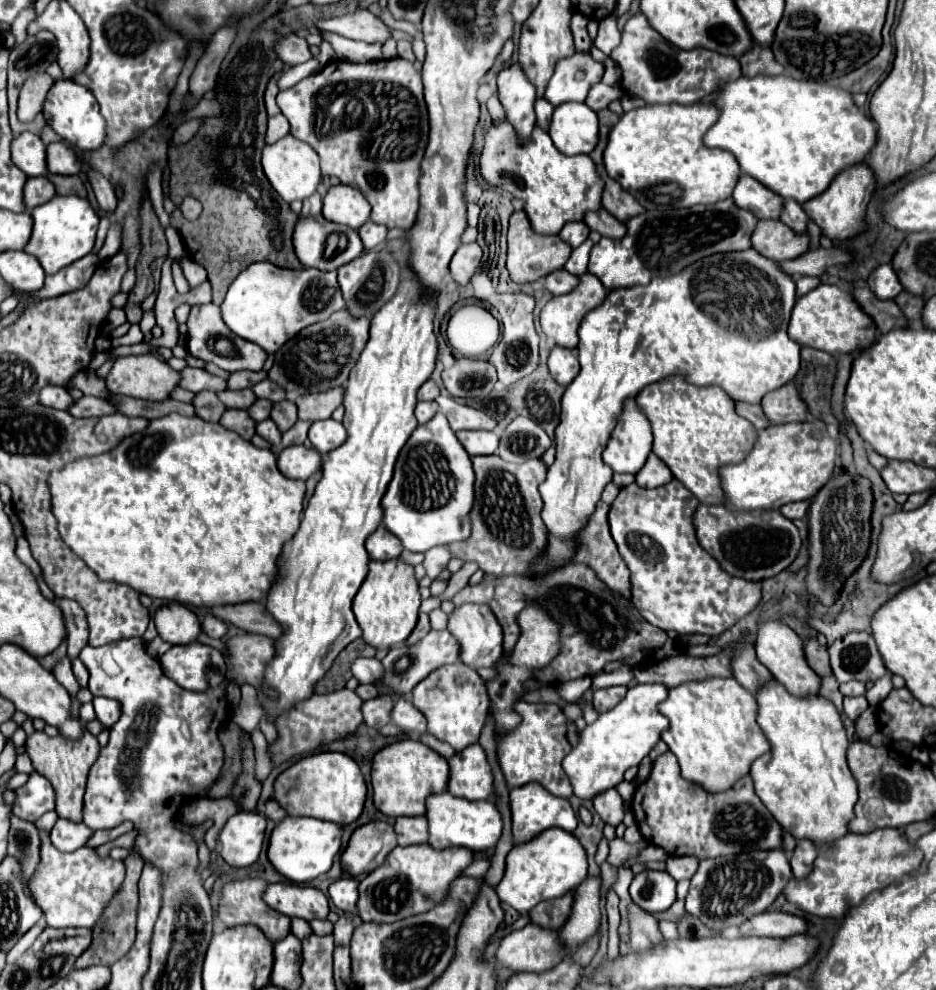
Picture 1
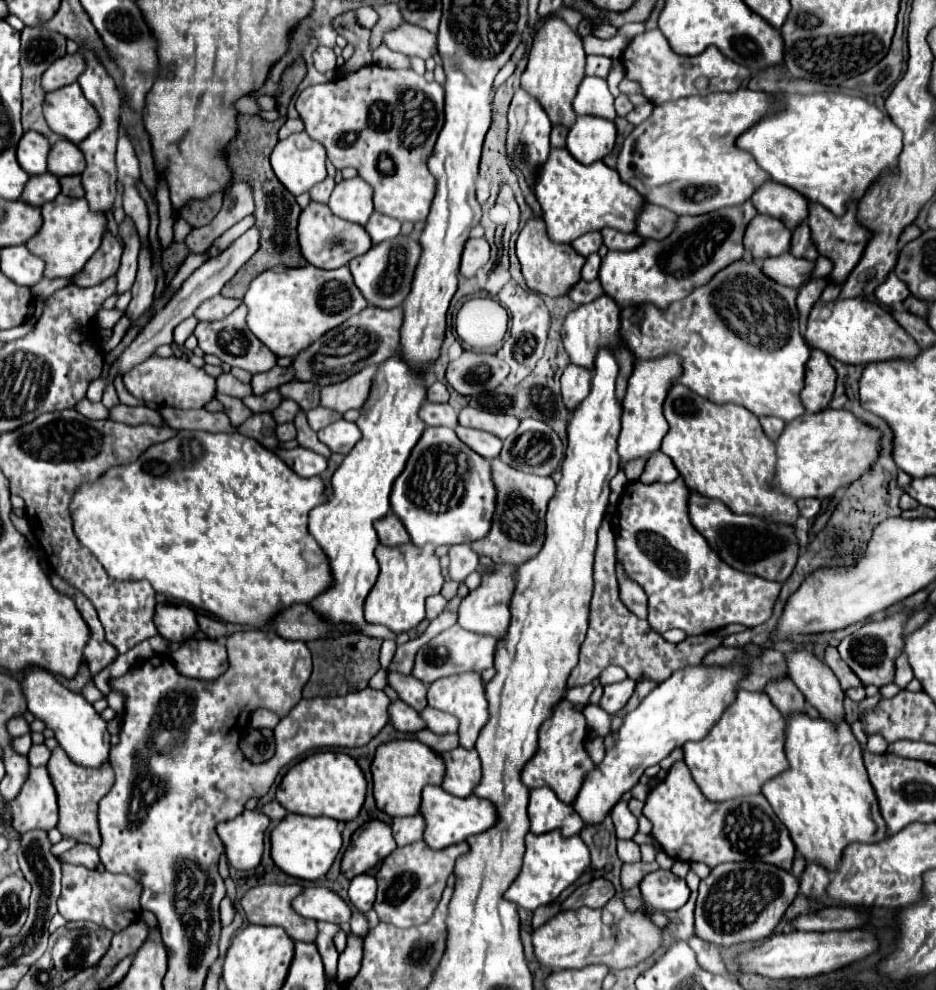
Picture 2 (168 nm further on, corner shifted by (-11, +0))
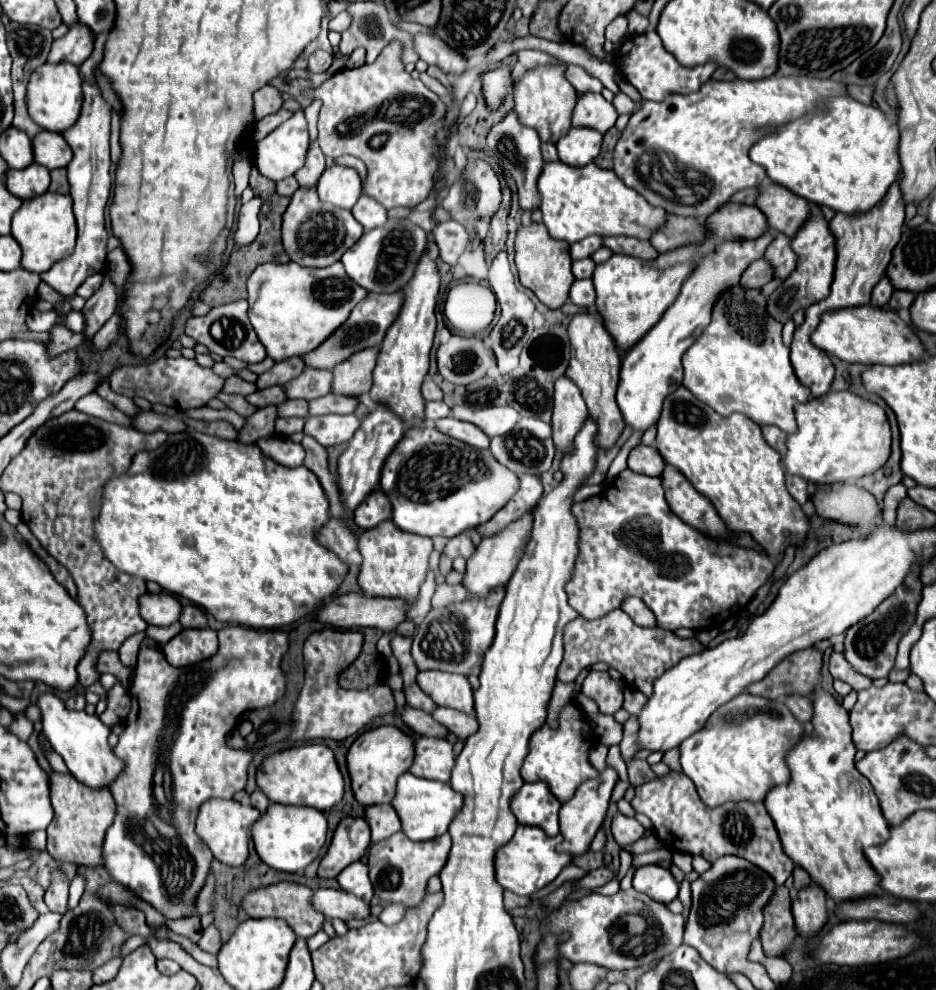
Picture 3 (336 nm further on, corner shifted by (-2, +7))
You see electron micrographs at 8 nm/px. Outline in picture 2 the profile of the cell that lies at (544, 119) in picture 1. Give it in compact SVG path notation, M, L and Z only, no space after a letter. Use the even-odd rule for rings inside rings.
M553 125L551 131L551 145L553 147L565 147L565 137L567 137L569 129L565 129L563 125Z

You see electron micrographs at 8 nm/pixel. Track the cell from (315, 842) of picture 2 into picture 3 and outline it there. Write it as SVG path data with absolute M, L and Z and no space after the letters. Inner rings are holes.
M270 804L252 828L254 848L264 864L280 872L304 870L320 852L326 842L326 816L316 808Z

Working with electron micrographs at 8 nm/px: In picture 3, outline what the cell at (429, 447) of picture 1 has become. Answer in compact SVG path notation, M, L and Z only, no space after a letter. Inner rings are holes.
M426 426L408 428L404 432L402 440L396 444L386 464L382 466L380 488L392 502L392 522L400 530L422 534L428 538L434 536L452 538L462 534L470 526L480 526L486 520L490 520L490 516L494 516L494 512L498 512L498 508L502 508L502 504L506 504L506 500L510 500L510 496L518 492L518 474L506 468L504 464L498 464L492 452L476 450L460 440L444 436L432 426Z

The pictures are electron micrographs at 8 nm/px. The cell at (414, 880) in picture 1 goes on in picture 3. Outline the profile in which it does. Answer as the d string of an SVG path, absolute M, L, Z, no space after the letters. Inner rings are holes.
M396 832L394 836L376 842L370 846L368 852L368 868L370 868L370 880L374 886L374 894L382 898L386 904L402 902L408 908L418 906L424 898L426 884L432 876L440 874L448 860L450 852L450 836L438 836L438 840L426 840L426 842L412 842L402 832Z

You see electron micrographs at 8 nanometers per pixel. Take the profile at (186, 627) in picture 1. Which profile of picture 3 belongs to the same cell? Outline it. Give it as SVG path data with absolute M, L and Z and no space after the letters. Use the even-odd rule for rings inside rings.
M142 594L140 596L140 616L154 626L170 626L180 616L180 602L172 594Z

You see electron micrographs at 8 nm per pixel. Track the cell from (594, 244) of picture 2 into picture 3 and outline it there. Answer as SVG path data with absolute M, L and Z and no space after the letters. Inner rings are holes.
M588 236L576 244L570 246L570 256L572 260L580 260L580 258L590 258L598 248L602 246L602 238L600 236Z

